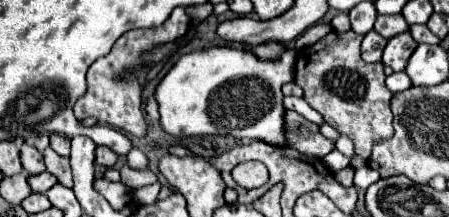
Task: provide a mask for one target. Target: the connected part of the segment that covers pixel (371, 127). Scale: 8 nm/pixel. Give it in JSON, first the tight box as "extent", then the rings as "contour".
{"extent":[295,30,393,160],"contour":[[[333,30],[313,46],[301,50],[295,64],[295,84],[299,84],[305,90],[305,100],[325,118],[327,124],[331,124],[333,128],[337,128],[339,134],[345,134],[355,142],[355,156],[363,160],[369,160],[371,148],[377,140],[389,138],[393,134],[393,94],[385,86],[385,74],[381,64],[385,44],[387,40],[375,30],[367,32],[365,38],[357,36],[353,30],[343,34]]]}

